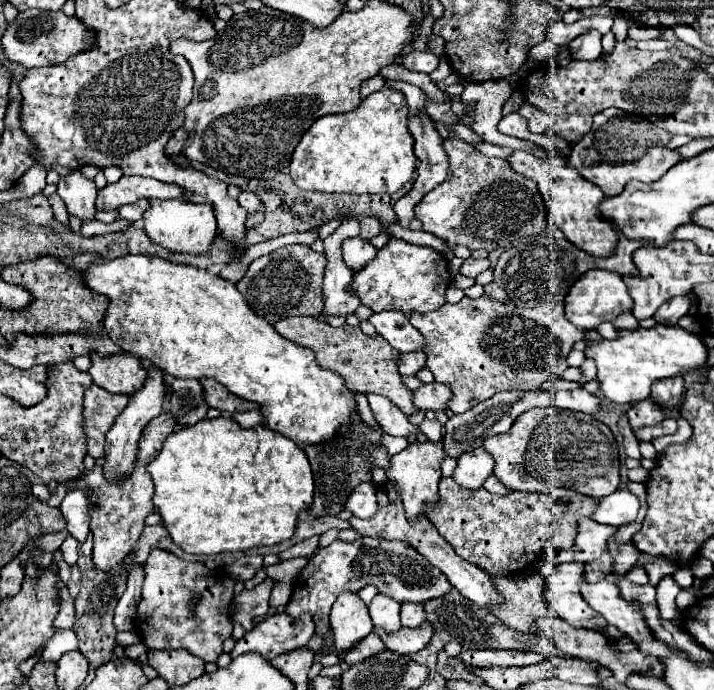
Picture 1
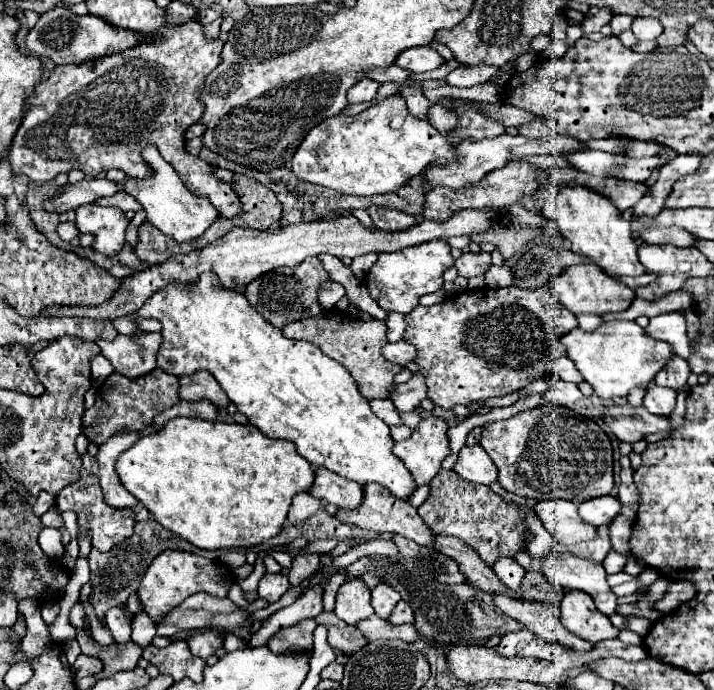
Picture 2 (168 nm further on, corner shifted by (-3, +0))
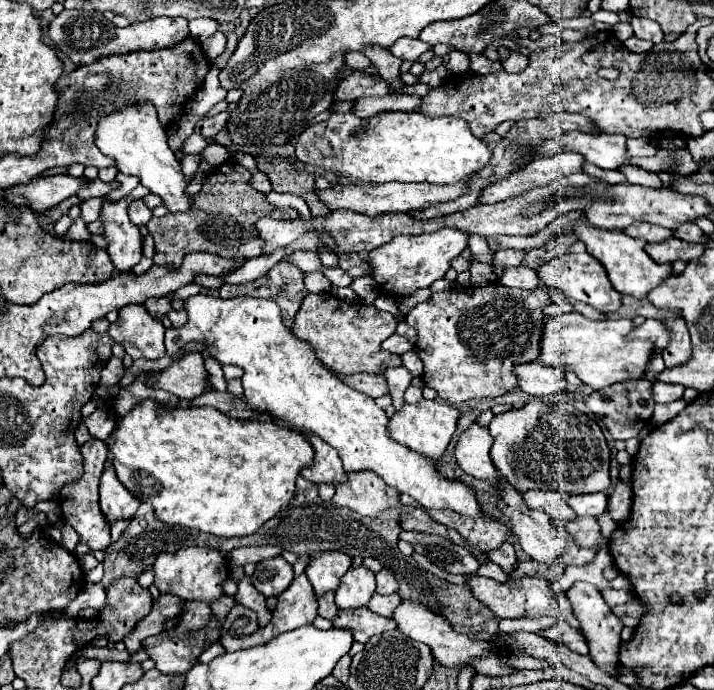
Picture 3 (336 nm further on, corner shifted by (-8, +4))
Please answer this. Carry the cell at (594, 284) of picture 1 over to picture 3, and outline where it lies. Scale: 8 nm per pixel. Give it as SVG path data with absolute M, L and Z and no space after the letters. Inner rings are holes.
M572 253L572 255L560 255L548 263L544 263L542 267L538 267L538 277L544 285L554 287L564 291L568 297L586 303L598 311L606 311L606 313L614 313L622 307L622 295L612 287L608 273L604 271L602 263L596 261L592 255L588 253Z

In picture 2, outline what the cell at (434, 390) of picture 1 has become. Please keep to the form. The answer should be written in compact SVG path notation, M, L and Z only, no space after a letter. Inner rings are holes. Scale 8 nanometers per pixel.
M413 373L413 377L407 383L393 385L389 399L393 401L397 411L413 411L419 407L419 403L427 397L427 387L425 379L419 373Z

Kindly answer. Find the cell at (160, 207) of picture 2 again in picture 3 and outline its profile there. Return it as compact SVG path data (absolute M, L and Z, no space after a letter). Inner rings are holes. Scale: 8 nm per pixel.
M150 103L122 107L120 111L102 117L96 131L96 147L104 155L116 159L116 167L120 173L138 177L140 185L158 195L162 199L162 205L170 213L184 213L192 207L192 197L186 195L186 187L190 181L184 177L180 161L168 147L166 139L166 129L160 127L156 111Z

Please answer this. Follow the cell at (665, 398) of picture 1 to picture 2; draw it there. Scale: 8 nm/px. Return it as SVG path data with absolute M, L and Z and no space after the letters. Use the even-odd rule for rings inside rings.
M675 355L675 359L671 359L671 363L667 363L667 367L663 367L663 371L659 371L659 375L655 375L655 383L661 387L673 387L677 391L687 387L687 377L689 377L691 369L687 365L685 359L681 359L679 355Z

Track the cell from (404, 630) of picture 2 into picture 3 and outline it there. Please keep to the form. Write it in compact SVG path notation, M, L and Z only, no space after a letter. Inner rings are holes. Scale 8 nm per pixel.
M358 607L358 609L352 609L352 611L340 611L340 615L332 621L332 625L338 627L338 629L352 631L354 641L360 641L360 643L366 643L376 633L396 629L394 619L380 617L366 607Z

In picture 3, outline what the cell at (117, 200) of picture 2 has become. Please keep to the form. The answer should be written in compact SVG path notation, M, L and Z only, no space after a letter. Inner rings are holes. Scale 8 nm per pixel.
M94 179L94 181L90 181L84 189L78 191L78 197L80 197L82 201L86 201L86 199L90 199L90 197L106 197L106 195L108 195L110 191L114 191L116 187L118 187L116 181L104 183L104 181L100 181L100 179Z

